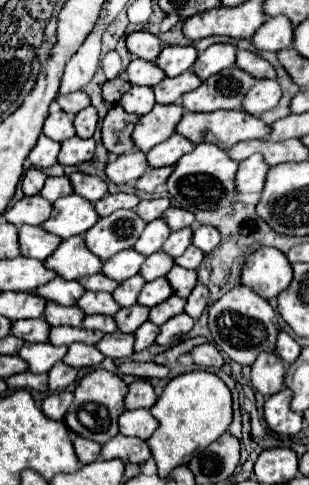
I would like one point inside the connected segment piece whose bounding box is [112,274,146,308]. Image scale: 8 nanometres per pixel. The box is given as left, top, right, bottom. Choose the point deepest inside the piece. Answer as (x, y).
(126, 294)

